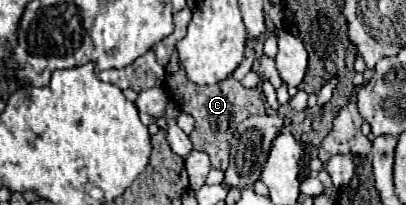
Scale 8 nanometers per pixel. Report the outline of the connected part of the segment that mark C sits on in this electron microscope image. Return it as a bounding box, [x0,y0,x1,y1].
[165,65,265,169]

